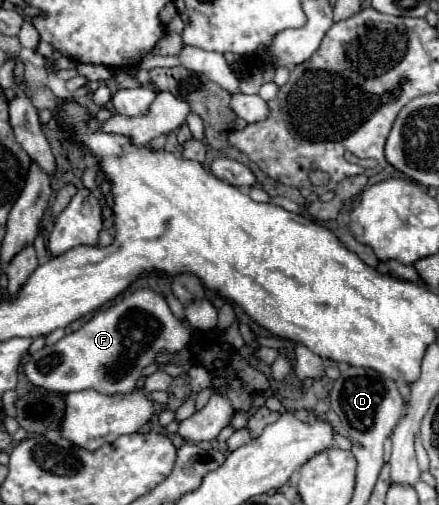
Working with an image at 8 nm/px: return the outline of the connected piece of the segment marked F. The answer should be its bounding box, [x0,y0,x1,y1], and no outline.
[24,288,190,396]

